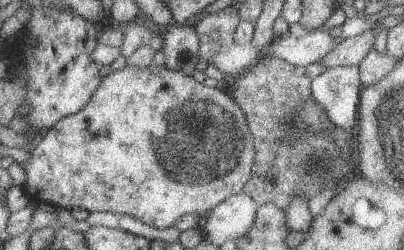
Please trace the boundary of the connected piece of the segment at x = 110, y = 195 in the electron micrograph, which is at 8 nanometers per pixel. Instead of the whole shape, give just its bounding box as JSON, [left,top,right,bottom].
[20,62,255,230]

